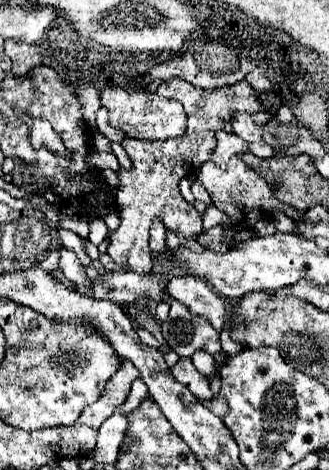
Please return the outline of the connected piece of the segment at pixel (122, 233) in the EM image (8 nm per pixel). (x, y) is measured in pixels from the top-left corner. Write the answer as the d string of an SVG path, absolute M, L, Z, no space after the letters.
M175 77L157 87L157 93L167 99L181 101L187 111L187 133L179 139L169 141L146 141L127 137L121 145L133 161L133 169L123 169L119 173L119 191L115 191L115 205L121 225L111 231L107 253L109 257L135 273L151 273L153 262L149 248L149 227L155 217L159 217L169 231L183 237L195 237L203 233L203 215L183 199L179 191L179 181L199 167L213 155L215 131L231 129L231 111L263 111L259 95L247 81L239 81L231 87L221 89L197 89L191 83Z

